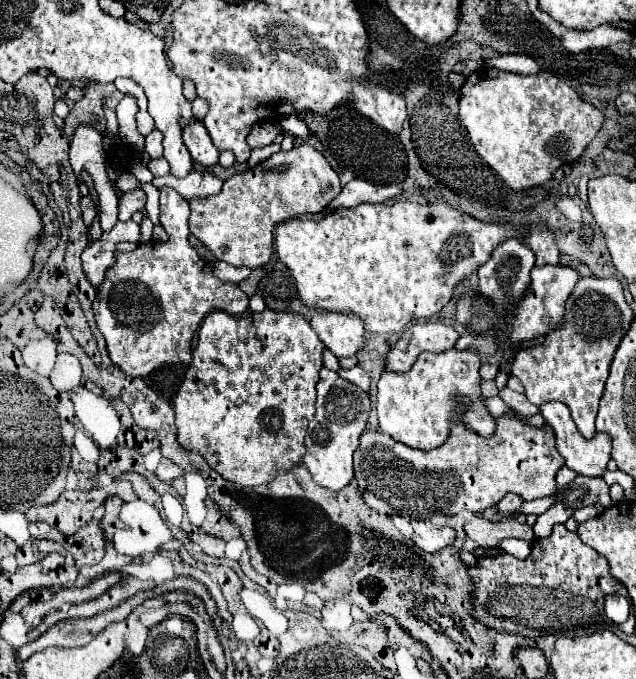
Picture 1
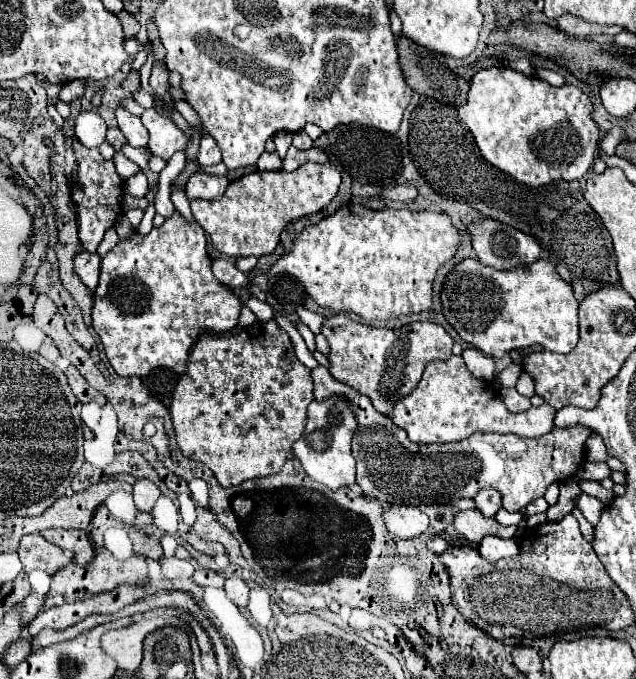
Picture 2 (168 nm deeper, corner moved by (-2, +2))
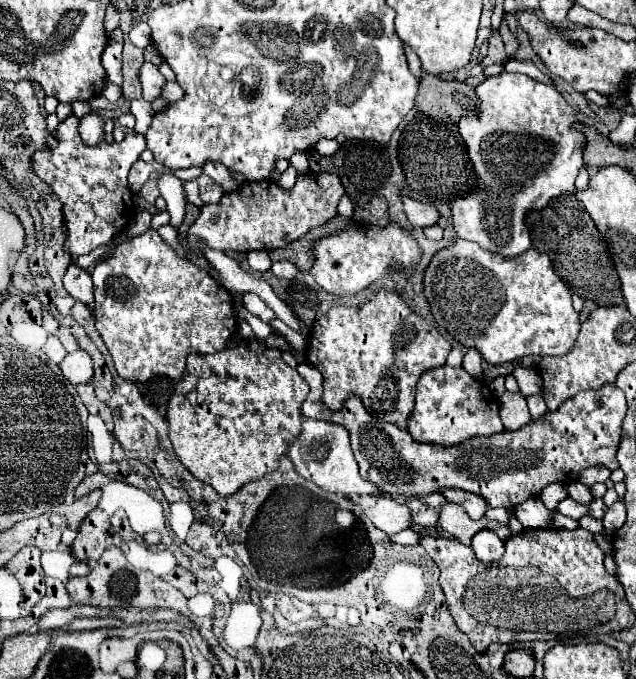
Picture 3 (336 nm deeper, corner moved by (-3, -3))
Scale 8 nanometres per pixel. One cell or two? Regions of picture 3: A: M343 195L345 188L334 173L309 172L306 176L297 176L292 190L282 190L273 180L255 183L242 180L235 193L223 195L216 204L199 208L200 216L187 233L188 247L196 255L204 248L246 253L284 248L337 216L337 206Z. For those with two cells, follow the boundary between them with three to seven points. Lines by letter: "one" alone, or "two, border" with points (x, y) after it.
A: one

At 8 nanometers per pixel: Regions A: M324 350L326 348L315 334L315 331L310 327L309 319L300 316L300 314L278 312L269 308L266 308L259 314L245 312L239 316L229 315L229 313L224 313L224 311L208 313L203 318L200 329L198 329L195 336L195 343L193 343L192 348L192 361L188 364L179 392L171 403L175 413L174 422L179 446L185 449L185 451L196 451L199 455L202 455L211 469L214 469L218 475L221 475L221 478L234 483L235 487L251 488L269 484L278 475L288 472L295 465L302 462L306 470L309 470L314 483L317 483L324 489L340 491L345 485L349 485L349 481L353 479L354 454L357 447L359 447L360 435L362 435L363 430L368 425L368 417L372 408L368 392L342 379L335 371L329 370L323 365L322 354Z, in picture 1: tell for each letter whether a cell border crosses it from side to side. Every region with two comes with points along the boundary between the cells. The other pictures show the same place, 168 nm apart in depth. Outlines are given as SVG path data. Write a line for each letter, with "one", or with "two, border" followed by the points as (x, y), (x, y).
A: two, border (324, 366), (318, 373), (314, 411), (304, 434), (305, 450), (301, 455), (302, 461)

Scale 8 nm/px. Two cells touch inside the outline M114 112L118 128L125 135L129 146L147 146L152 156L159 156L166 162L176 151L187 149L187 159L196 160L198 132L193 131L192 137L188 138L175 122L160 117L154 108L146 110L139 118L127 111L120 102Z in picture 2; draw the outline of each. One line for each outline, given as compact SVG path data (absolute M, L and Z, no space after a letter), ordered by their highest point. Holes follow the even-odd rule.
M122 102L119 103L119 106L114 110L116 121L118 121L118 128L127 140L127 144L131 147L146 147L149 141L149 132L143 126L141 118L136 117L125 109L125 106L122 105Z
M154 108L146 110L140 118L149 132L147 147L153 153L152 156L159 156L167 162L176 151L187 149L187 159L196 160L200 136L198 132L193 131L192 137L188 138L175 122L160 117Z

